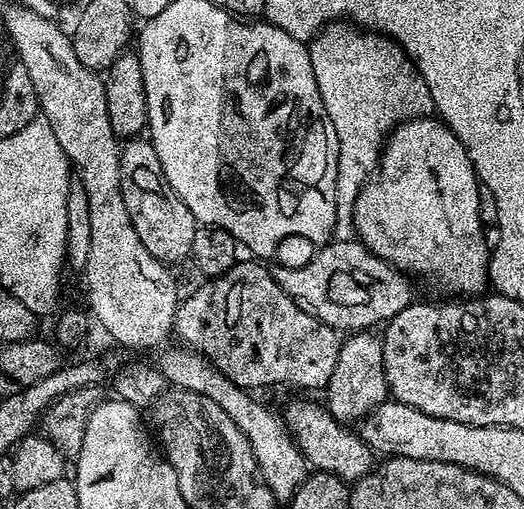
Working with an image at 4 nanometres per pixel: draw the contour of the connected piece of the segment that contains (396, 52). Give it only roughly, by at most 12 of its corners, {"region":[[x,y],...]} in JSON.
{"region":[[336,20],[310,39],[337,131],[336,242],[391,131],[435,109],[390,37]]}

